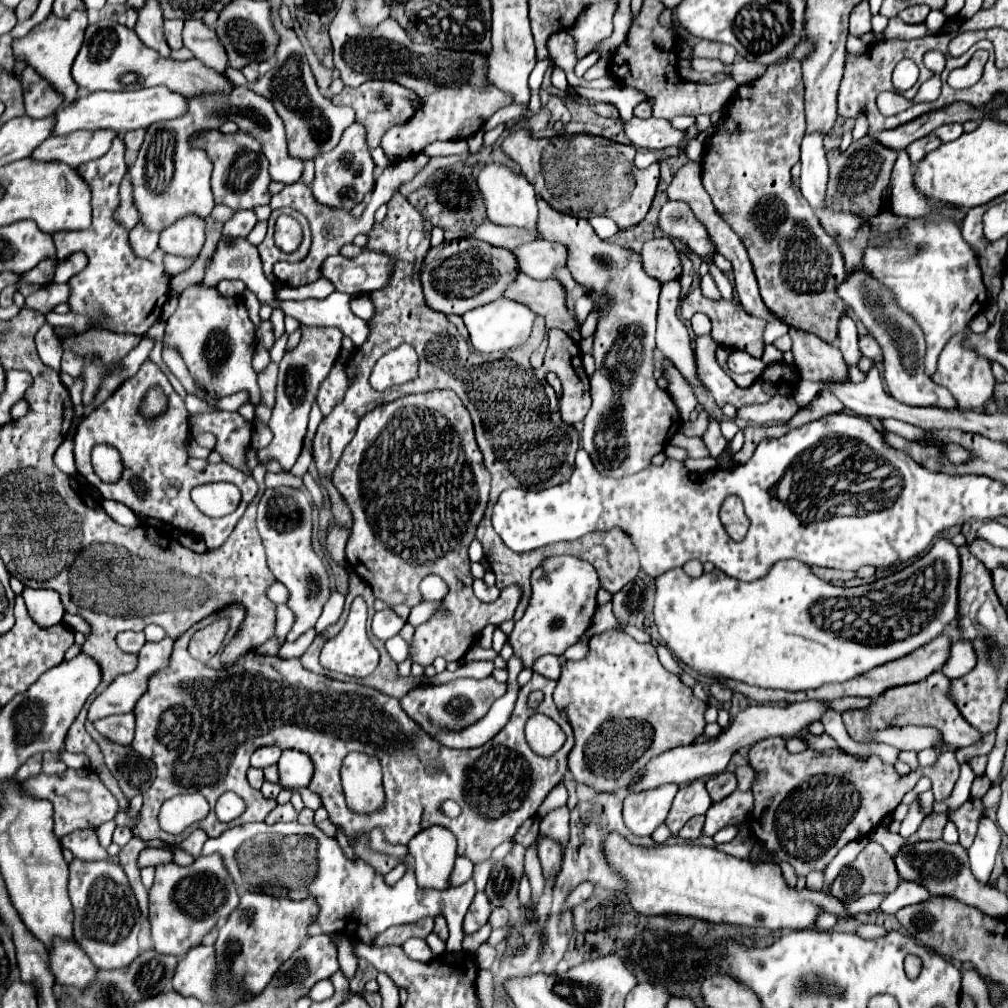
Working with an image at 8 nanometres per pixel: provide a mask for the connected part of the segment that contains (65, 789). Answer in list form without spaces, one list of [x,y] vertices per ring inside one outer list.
[[[66,769],[62,775],[36,775],[22,781],[22,791],[34,799],[48,799],[54,805],[54,833],[58,839],[76,829],[98,829],[104,821],[114,819],[118,803],[114,795],[100,783],[92,769]]]

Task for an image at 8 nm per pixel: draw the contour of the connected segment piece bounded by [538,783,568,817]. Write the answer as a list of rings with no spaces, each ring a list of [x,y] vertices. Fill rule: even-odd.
[[[560,783],[558,787],[554,787],[554,791],[548,795],[548,799],[546,799],[546,801],[542,803],[542,807],[538,809],[538,817],[544,817],[548,811],[566,805],[566,801],[568,801],[568,793],[566,793],[564,783]]]

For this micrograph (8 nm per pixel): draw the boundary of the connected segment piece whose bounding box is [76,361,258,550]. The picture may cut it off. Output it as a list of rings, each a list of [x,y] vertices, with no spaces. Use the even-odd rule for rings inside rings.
[[[144,361],[140,371],[134,377],[130,377],[126,383],[122,383],[100,407],[96,407],[78,425],[76,469],[78,469],[78,473],[82,473],[86,477],[86,481],[90,485],[94,485],[102,493],[104,499],[114,499],[114,501],[126,503],[130,509],[134,509],[136,515],[162,519],[186,533],[194,533],[204,539],[207,549],[212,550],[220,547],[230,537],[232,527],[236,527],[238,519],[244,515],[244,511],[246,511],[248,503],[254,499],[258,487],[252,477],[242,475],[240,471],[234,471],[234,467],[230,467],[224,461],[216,463],[216,465],[208,465],[208,469],[204,469],[204,471],[190,469],[186,465],[188,457],[186,457],[186,449],[184,449],[188,429],[190,429],[190,425],[188,425],[188,411],[184,407],[184,401],[172,389],[166,375],[152,361]],[[144,383],[158,383],[166,391],[168,401],[170,401],[166,415],[162,415],[154,421],[146,421],[138,415],[140,401],[144,399]],[[96,443],[108,443],[120,451],[126,471],[118,483],[102,483],[98,479],[98,475],[94,473],[92,463],[90,463],[90,451],[92,451],[92,445],[96,445]],[[230,479],[242,491],[242,505],[238,505],[238,509],[232,515],[228,515],[224,519],[212,519],[196,509],[196,505],[190,499],[192,487],[210,483],[210,481],[230,481]]]

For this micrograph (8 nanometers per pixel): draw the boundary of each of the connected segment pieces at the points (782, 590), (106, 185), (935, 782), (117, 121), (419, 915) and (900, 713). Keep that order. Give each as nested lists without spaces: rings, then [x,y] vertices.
[[[940,539],[924,557],[916,559],[912,565],[908,565],[904,571],[898,571],[886,579],[878,579],[874,583],[868,585],[860,585],[860,587],[836,587],[832,583],[826,583],[822,579],[818,579],[812,569],[802,563],[802,561],[782,561],[776,563],[770,569],[770,575],[766,579],[758,579],[754,583],[742,583],[738,579],[726,577],[722,571],[714,569],[712,573],[704,573],[698,579],[690,579],[682,569],[674,569],[674,571],[666,571],[660,577],[656,577],[656,605],[654,605],[654,621],[658,627],[660,637],[664,639],[666,647],[672,649],[672,653],[682,659],[682,663],[686,663],[688,667],[692,667],[694,671],[698,671],[704,677],[716,679],[716,675],[720,677],[730,677],[736,681],[742,681],[746,685],[756,685],[756,687],[764,687],[764,689],[786,689],[786,691],[806,691],[806,689],[816,689],[822,687],[826,683],[842,683],[848,681],[856,675],[862,675],[866,671],[870,671],[872,667],[878,667],[882,663],[888,663],[890,659],[900,659],[902,655],[908,655],[908,651],[916,651],[922,643],[932,641],[934,637],[938,637],[944,629],[946,623],[950,623],[952,619],[958,617],[958,575],[960,575],[960,559],[958,559],[958,549],[946,541]]]
[[[118,135],[114,137],[110,151],[102,159],[90,161],[76,169],[76,173],[86,181],[92,193],[92,225],[82,231],[56,231],[52,239],[56,247],[56,259],[60,261],[76,251],[84,251],[88,255],[88,267],[68,279],[70,311],[88,315],[90,327],[94,329],[144,336],[160,319],[162,305],[170,295],[172,275],[164,269],[162,259],[166,253],[160,247],[146,259],[136,257],[128,243],[128,229],[114,219],[114,211],[120,205],[118,187],[128,169],[124,163],[124,151],[124,141]]]
[[[770,737],[750,747],[750,767],[754,767],[758,777],[752,785],[754,811],[746,823],[752,829],[754,837],[762,841],[760,861],[764,863],[772,861],[776,865],[788,861],[798,877],[808,875],[810,871],[824,869],[842,847],[846,847],[854,839],[866,837],[872,829],[876,829],[880,821],[886,819],[900,805],[902,797],[914,789],[920,777],[928,777],[932,781],[934,799],[942,801],[952,793],[954,783],[960,775],[960,763],[954,751],[942,751],[934,767],[920,767],[908,775],[898,775],[892,765],[882,763],[878,757],[860,761],[844,753],[842,749],[830,749],[830,751],[806,749],[802,753],[788,753],[784,747],[786,745],[782,737]]]
[[[150,87],[150,89],[138,89],[138,91],[96,91],[88,93],[86,97],[76,99],[72,105],[64,105],[54,113],[54,129],[52,135],[68,135],[80,129],[86,131],[98,131],[98,129],[110,129],[116,133],[126,133],[138,127],[150,127],[150,123],[160,123],[166,119],[174,119],[186,113],[186,97],[174,95],[172,91],[166,91],[166,87]]]
[[[298,821],[278,825],[246,823],[226,829],[220,837],[206,841],[202,855],[212,853],[224,855],[228,871],[236,879],[240,879],[242,875],[244,881],[248,881],[248,887],[254,891],[290,895],[292,899],[304,899],[306,895],[314,895],[320,905],[316,923],[328,923],[328,933],[354,931],[356,939],[370,945],[374,935],[386,931],[392,925],[416,923],[424,917],[434,919],[442,915],[448,921],[450,929],[446,951],[462,951],[462,921],[476,893],[476,885],[472,879],[446,891],[422,891],[416,885],[414,871],[406,871],[406,875],[390,887],[384,883],[384,877],[378,875],[362,859],[348,861],[336,839],[324,835],[316,825],[300,825]]]
[[[934,671],[932,675],[928,675],[926,679],[918,681],[918,683],[908,683],[908,685],[898,685],[898,687],[890,687],[890,691],[878,695],[870,707],[866,709],[850,709],[842,713],[846,731],[850,733],[850,737],[854,741],[868,741],[866,739],[866,731],[870,729],[882,729],[888,725],[926,725],[926,727],[936,727],[942,735],[946,745],[950,745],[952,749],[960,749],[960,747],[968,747],[974,745],[976,741],[982,739],[982,733],[978,729],[974,729],[956,709],[956,705],[952,703],[952,699],[948,697],[948,689],[950,689],[950,679],[942,673],[942,671]]]

